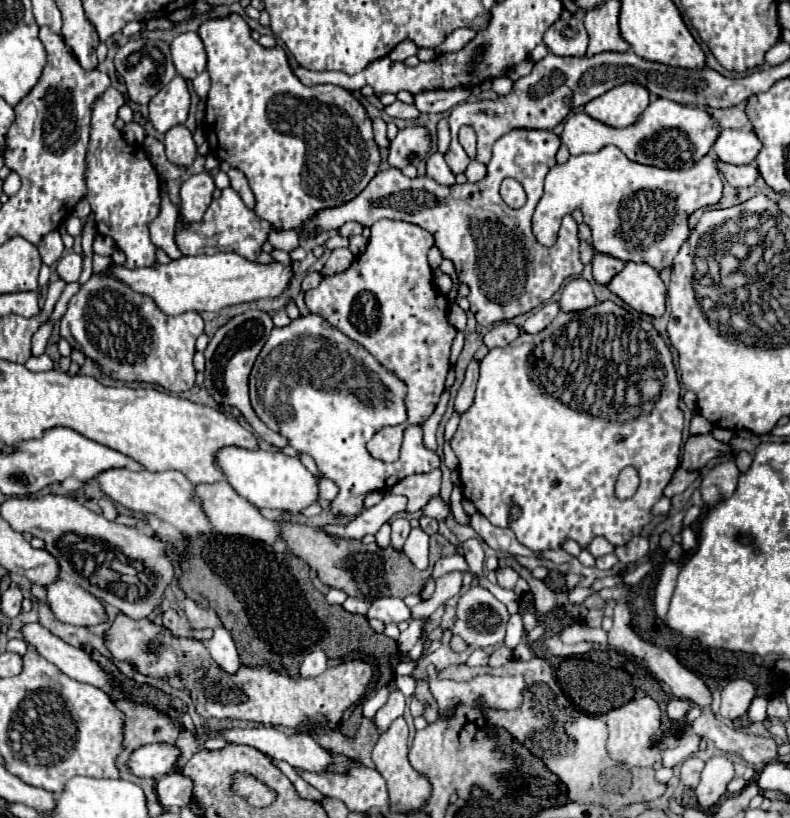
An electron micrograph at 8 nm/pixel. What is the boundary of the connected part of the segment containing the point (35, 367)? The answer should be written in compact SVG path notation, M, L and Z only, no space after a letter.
M44 353L44 355L40 355L40 357L30 357L30 361L26 363L26 367L32 369L32 371L50 371L50 369L54 367L54 363L52 363L52 359Z

